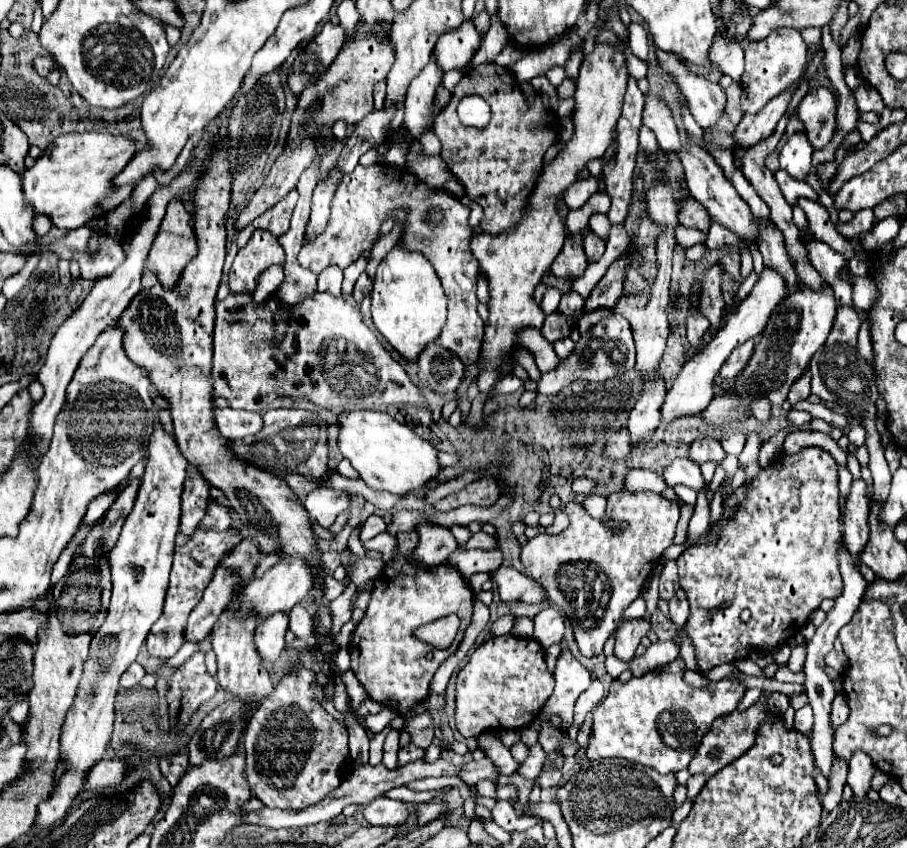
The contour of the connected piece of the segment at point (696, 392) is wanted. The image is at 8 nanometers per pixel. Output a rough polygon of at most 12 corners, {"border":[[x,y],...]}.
{"border":[[764,266],[756,286],[722,318],[702,354],[666,394],[664,422],[698,414],[714,398],[714,376],[730,352],[758,338],[784,276]]}

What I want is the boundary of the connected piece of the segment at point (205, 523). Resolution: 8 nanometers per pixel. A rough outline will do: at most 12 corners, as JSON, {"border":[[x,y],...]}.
{"border":[[218,502],[208,506],[198,526],[226,530],[232,518],[226,506]]}

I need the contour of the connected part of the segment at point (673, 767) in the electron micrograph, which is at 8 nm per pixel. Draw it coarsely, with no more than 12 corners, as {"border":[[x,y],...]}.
{"border":[[678,658],[592,712],[586,758],[688,768],[734,680],[692,688]]}

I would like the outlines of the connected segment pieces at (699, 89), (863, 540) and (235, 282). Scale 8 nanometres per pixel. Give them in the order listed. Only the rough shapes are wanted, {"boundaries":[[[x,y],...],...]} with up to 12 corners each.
{"boundaries":[[[656,50],[696,122],[714,126],[726,106],[718,84],[694,74],[678,54]],[[854,480],[844,506],[844,544],[856,570],[868,544],[866,482]],[[256,230],[238,250],[228,284],[254,290],[258,276],[284,262],[278,238]]]}

